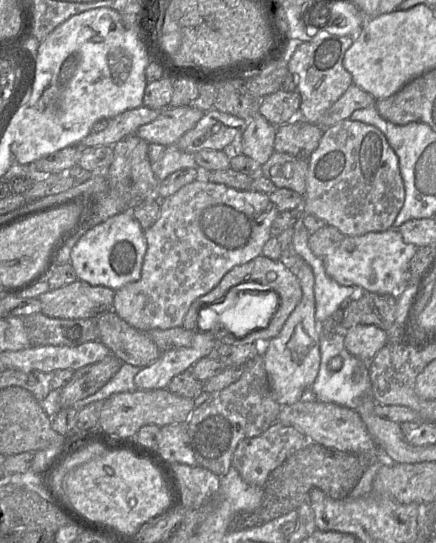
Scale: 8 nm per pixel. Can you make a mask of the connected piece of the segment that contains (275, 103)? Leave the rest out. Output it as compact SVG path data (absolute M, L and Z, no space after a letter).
M279 90L260 101L261 115L273 126L281 126L299 116L300 94Z

